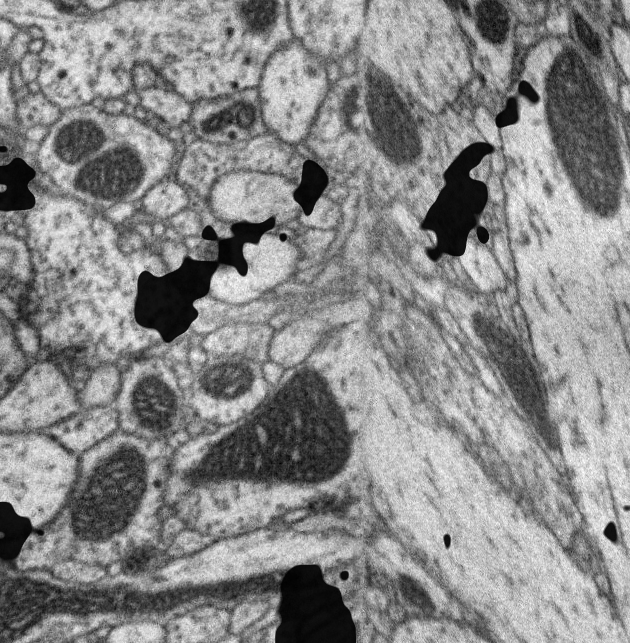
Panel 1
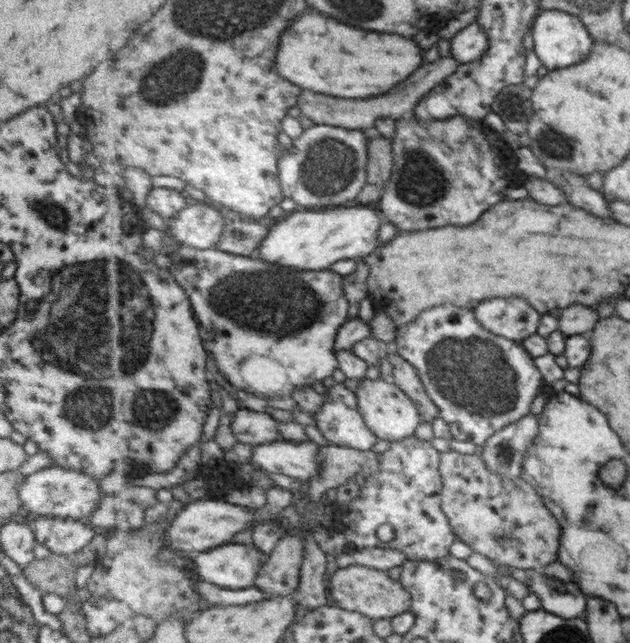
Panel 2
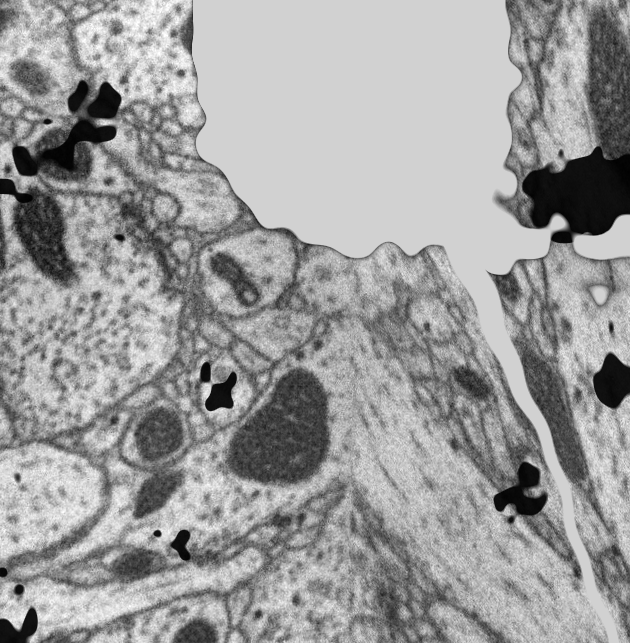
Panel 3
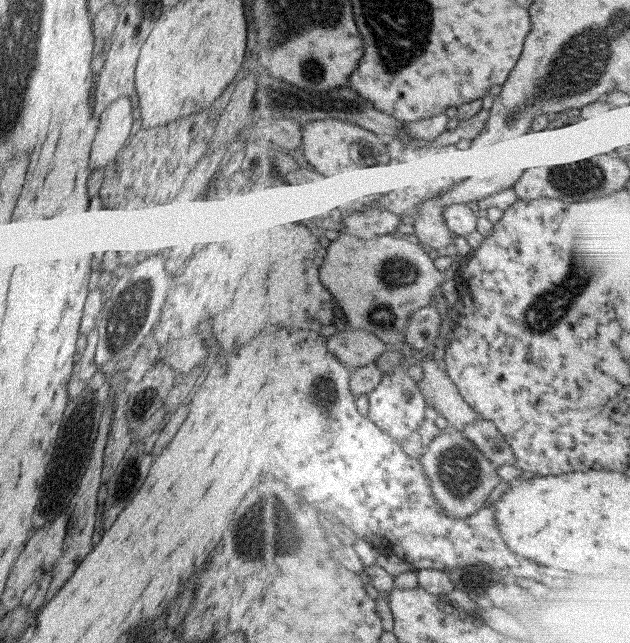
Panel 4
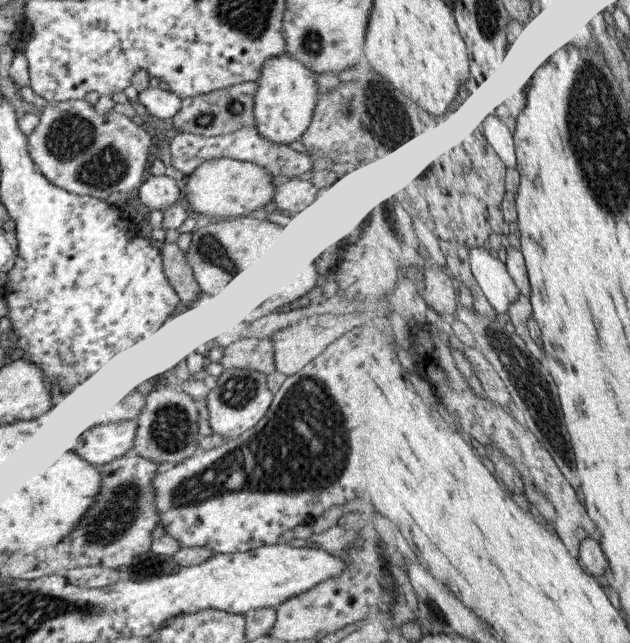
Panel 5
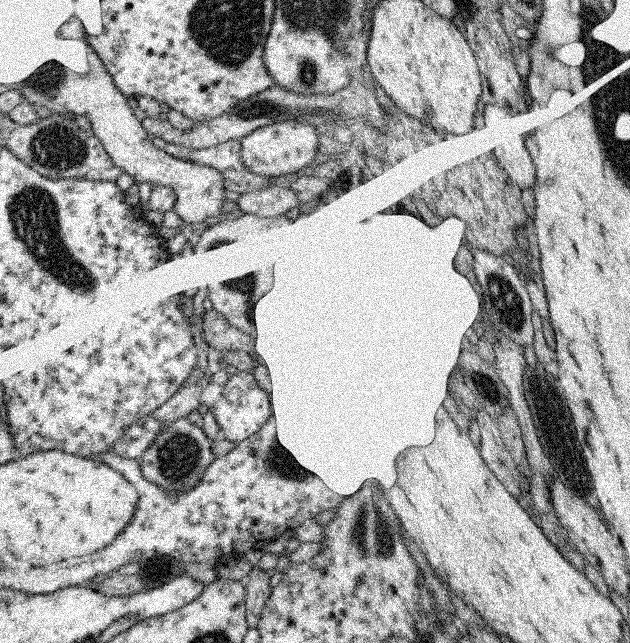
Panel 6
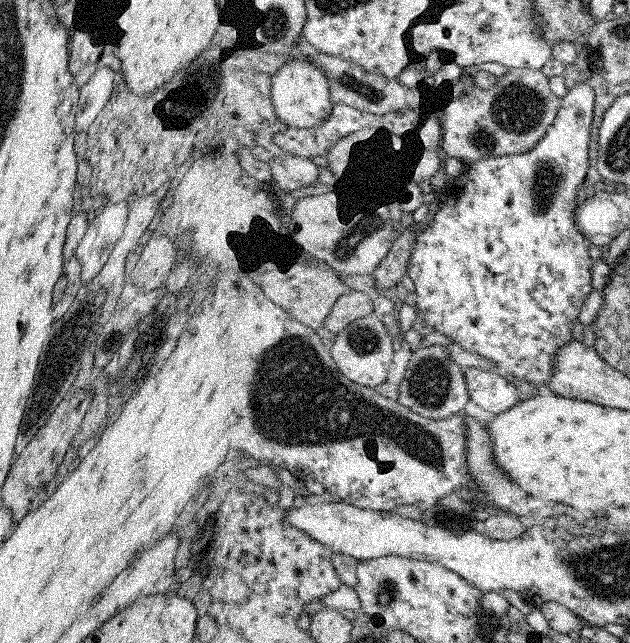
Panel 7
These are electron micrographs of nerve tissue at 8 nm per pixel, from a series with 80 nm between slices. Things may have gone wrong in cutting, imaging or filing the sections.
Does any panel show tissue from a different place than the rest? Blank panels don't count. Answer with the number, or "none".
2

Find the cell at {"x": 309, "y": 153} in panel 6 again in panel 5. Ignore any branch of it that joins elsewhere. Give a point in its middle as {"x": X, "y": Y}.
{"x": 284, "y": 104}

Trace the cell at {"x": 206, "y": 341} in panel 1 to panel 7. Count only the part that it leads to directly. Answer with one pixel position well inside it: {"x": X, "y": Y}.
{"x": 355, "y": 305}

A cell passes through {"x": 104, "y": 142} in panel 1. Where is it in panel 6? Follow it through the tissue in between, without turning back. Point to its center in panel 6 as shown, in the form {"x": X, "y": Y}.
{"x": 56, "y": 147}

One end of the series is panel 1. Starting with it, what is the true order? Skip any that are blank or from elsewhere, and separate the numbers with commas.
1, 5, 7, 3, 6, 4

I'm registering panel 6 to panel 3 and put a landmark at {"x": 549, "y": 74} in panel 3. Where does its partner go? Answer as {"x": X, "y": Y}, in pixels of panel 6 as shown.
{"x": 533, "y": 75}

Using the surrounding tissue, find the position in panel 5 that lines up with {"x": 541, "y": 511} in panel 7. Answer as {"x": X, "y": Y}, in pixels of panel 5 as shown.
{"x": 60, "y": 559}

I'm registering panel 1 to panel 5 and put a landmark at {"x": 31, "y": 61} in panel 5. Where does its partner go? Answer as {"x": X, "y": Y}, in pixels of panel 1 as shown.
{"x": 38, "y": 69}

